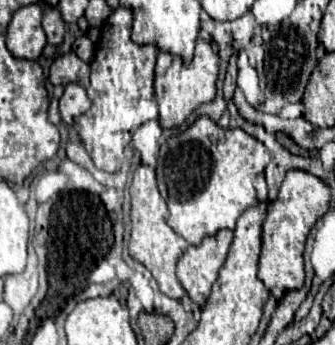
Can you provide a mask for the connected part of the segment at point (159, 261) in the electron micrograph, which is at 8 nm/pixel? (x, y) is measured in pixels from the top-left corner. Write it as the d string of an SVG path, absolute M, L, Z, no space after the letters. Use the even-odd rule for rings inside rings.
M141 164L135 170L135 176L131 182L131 224L133 224L133 230L131 230L131 238L129 238L129 254L153 274L153 278L159 284L159 290L163 294L167 294L169 298L181 300L185 296L185 290L175 276L175 266L177 266L179 256L183 254L183 250L187 250L189 244L185 242L185 238L175 234L173 228L165 222L167 216L169 216L169 210L157 190L155 172L149 166Z

